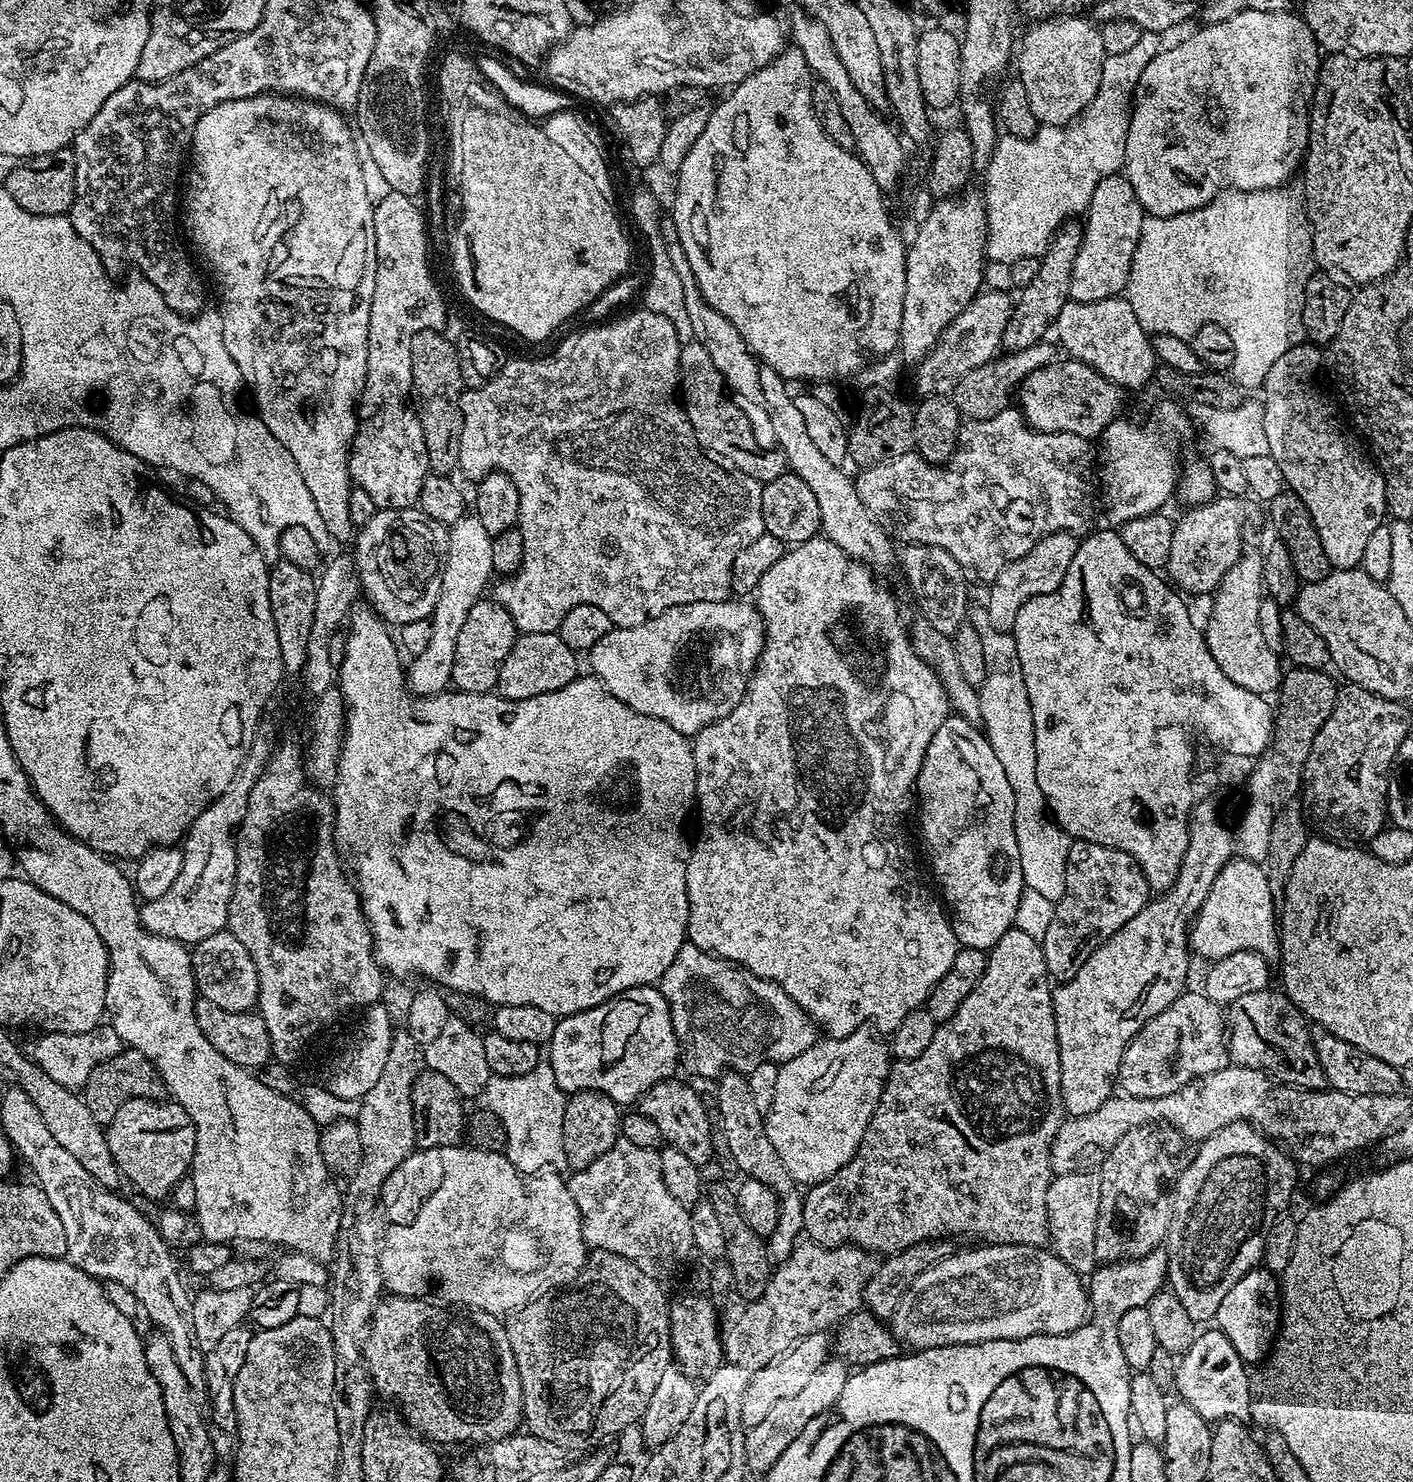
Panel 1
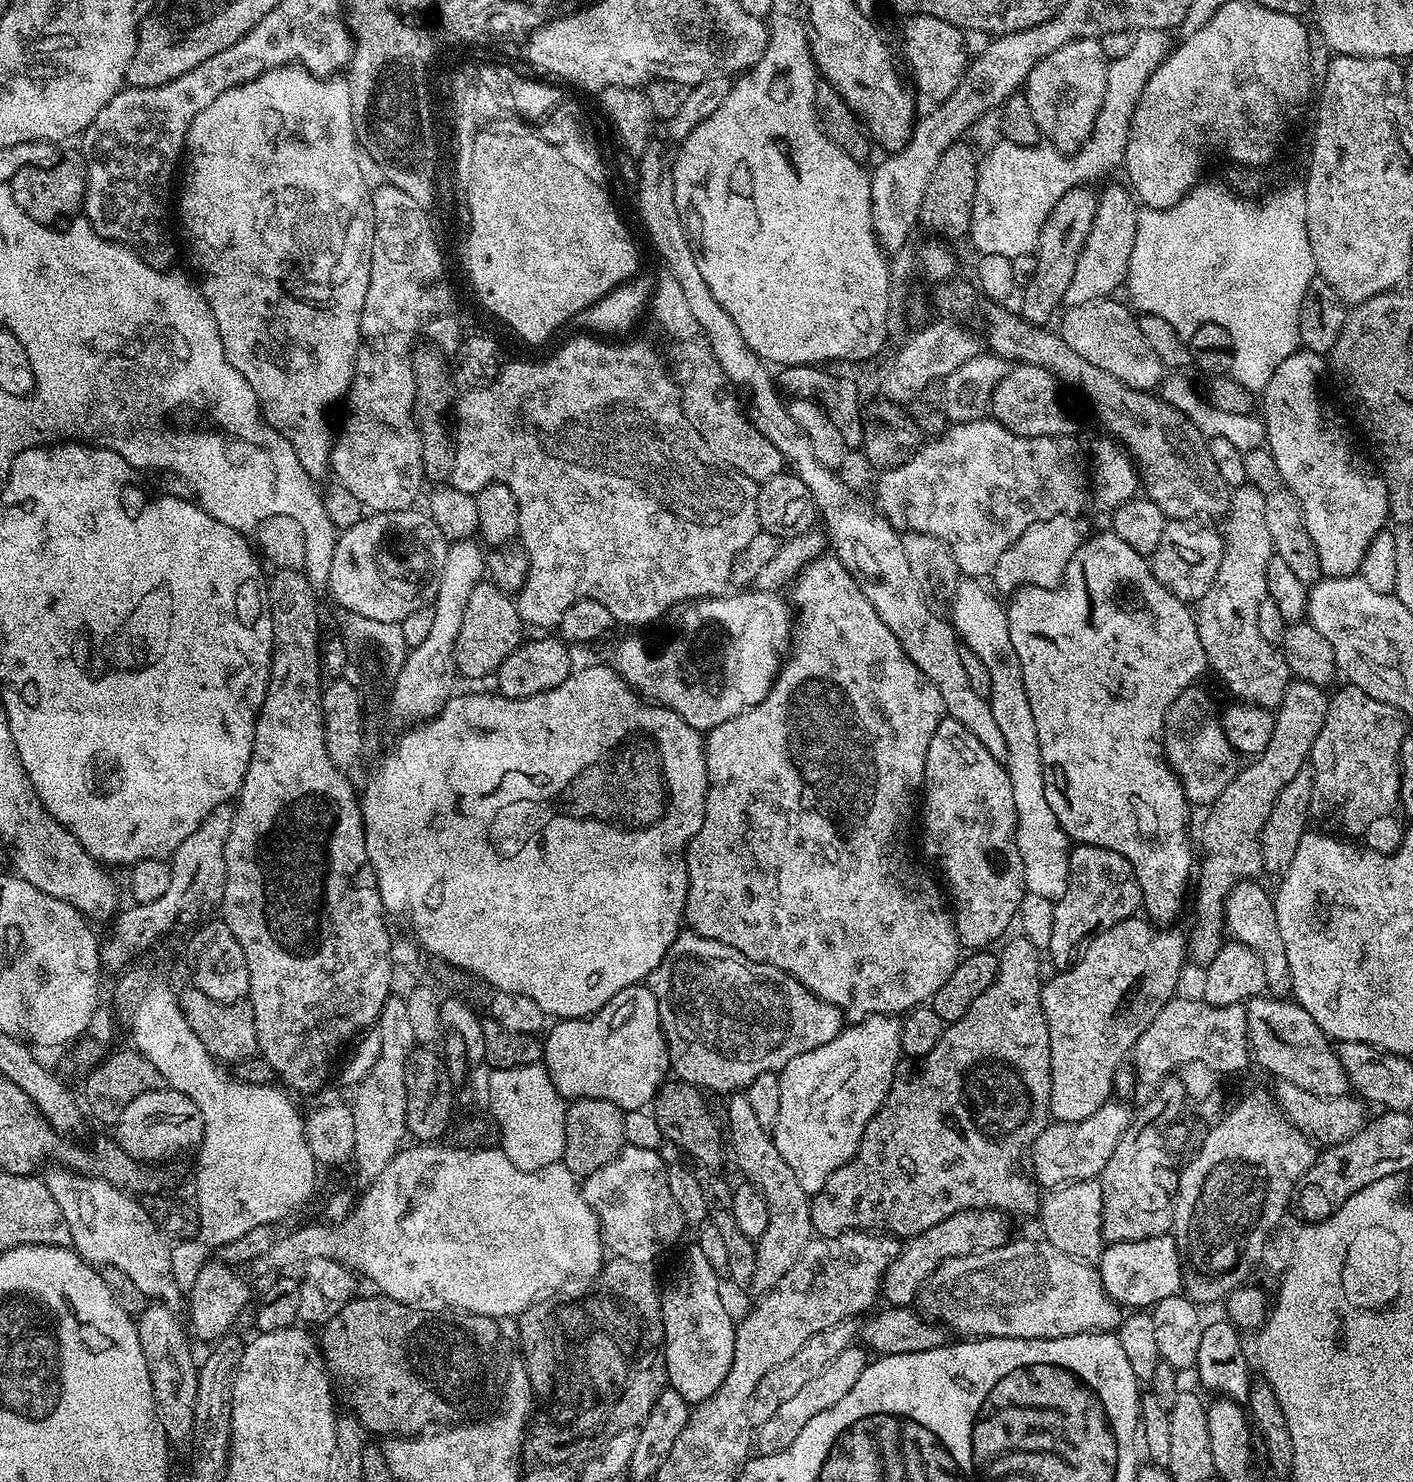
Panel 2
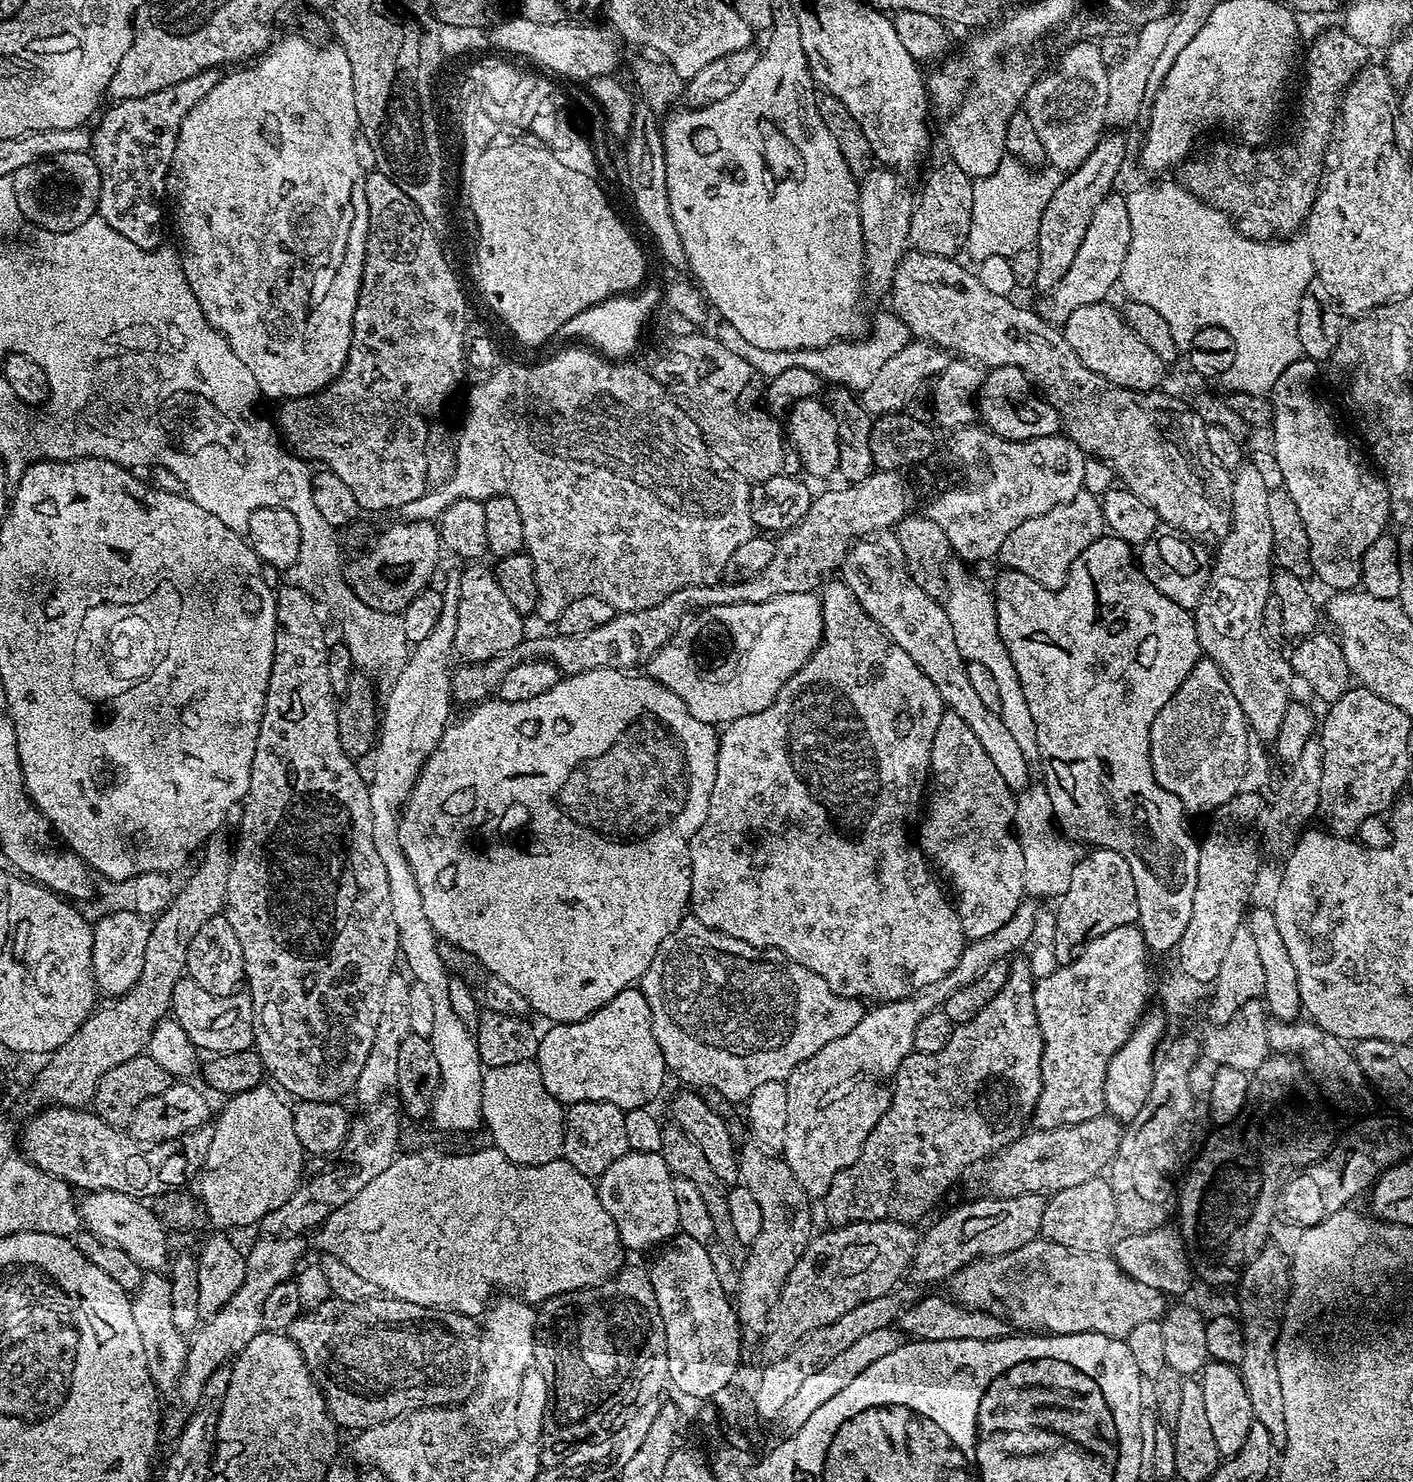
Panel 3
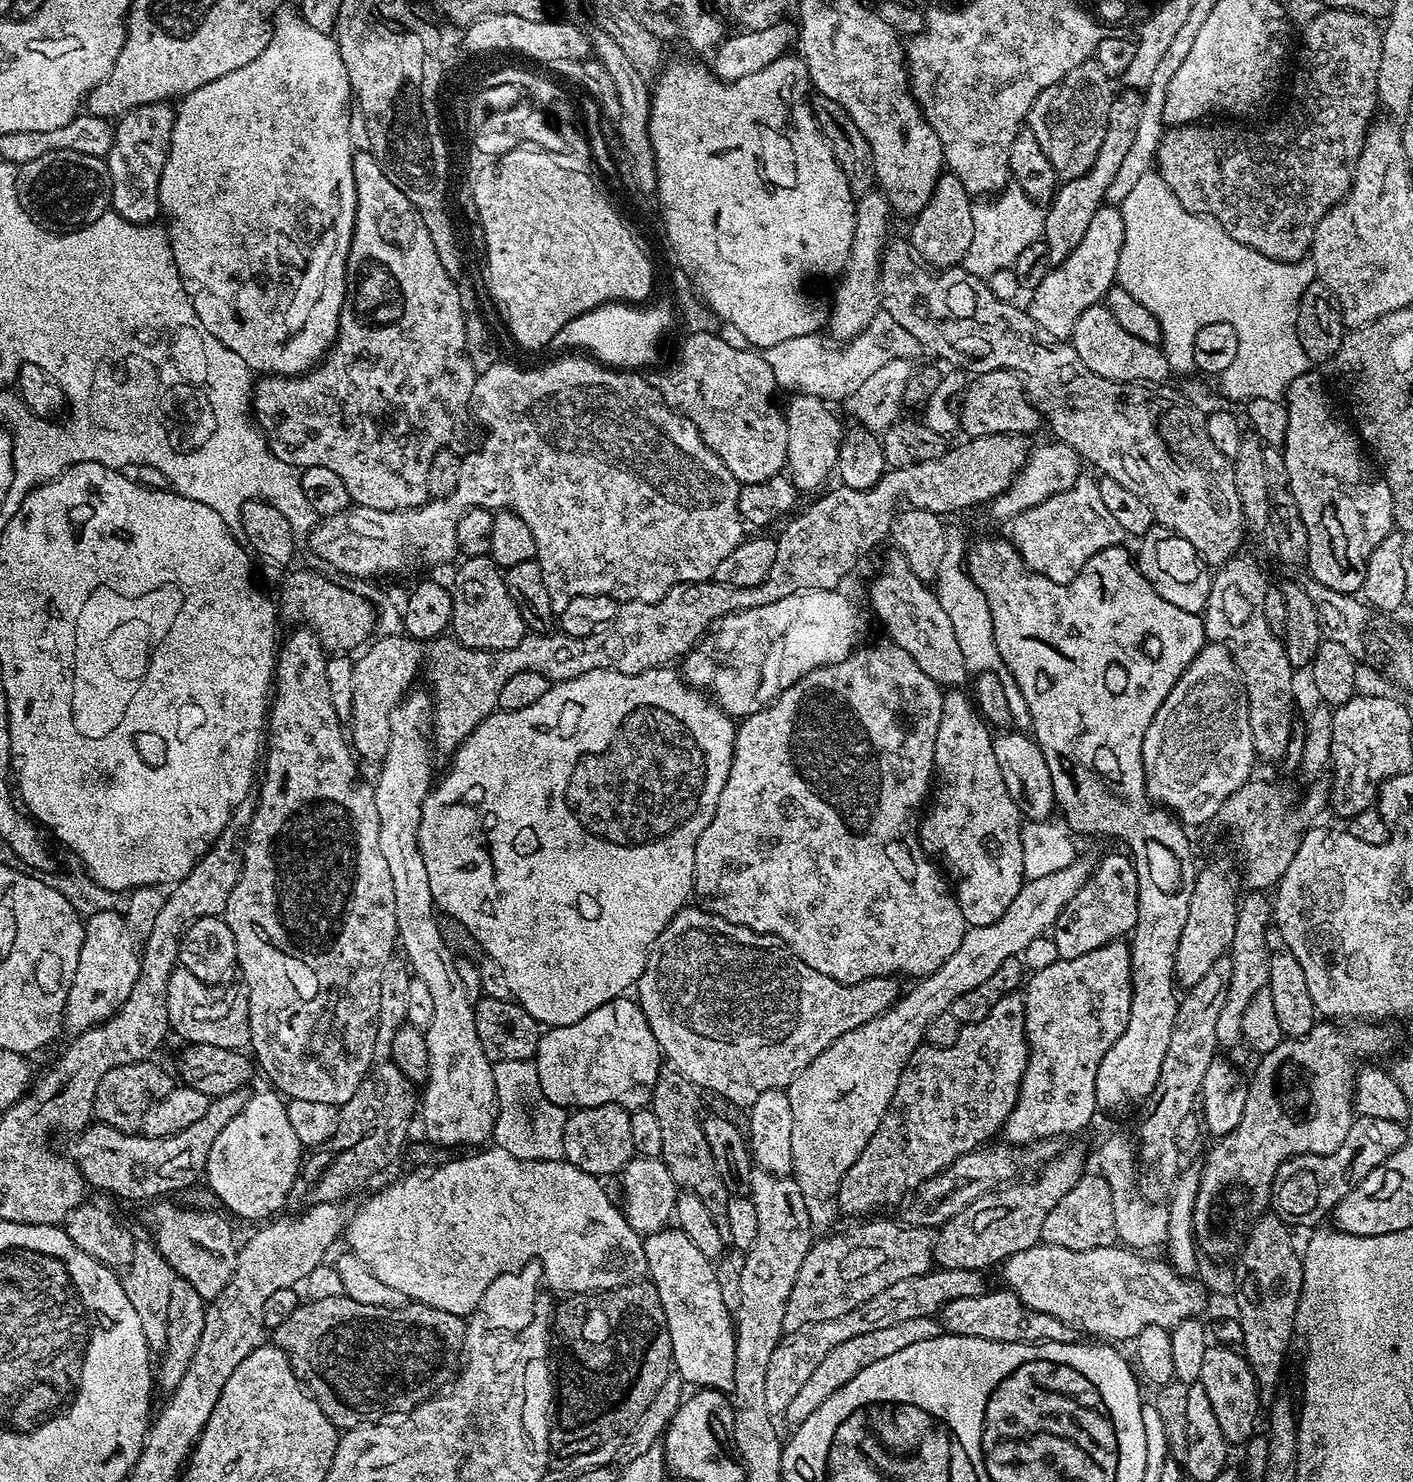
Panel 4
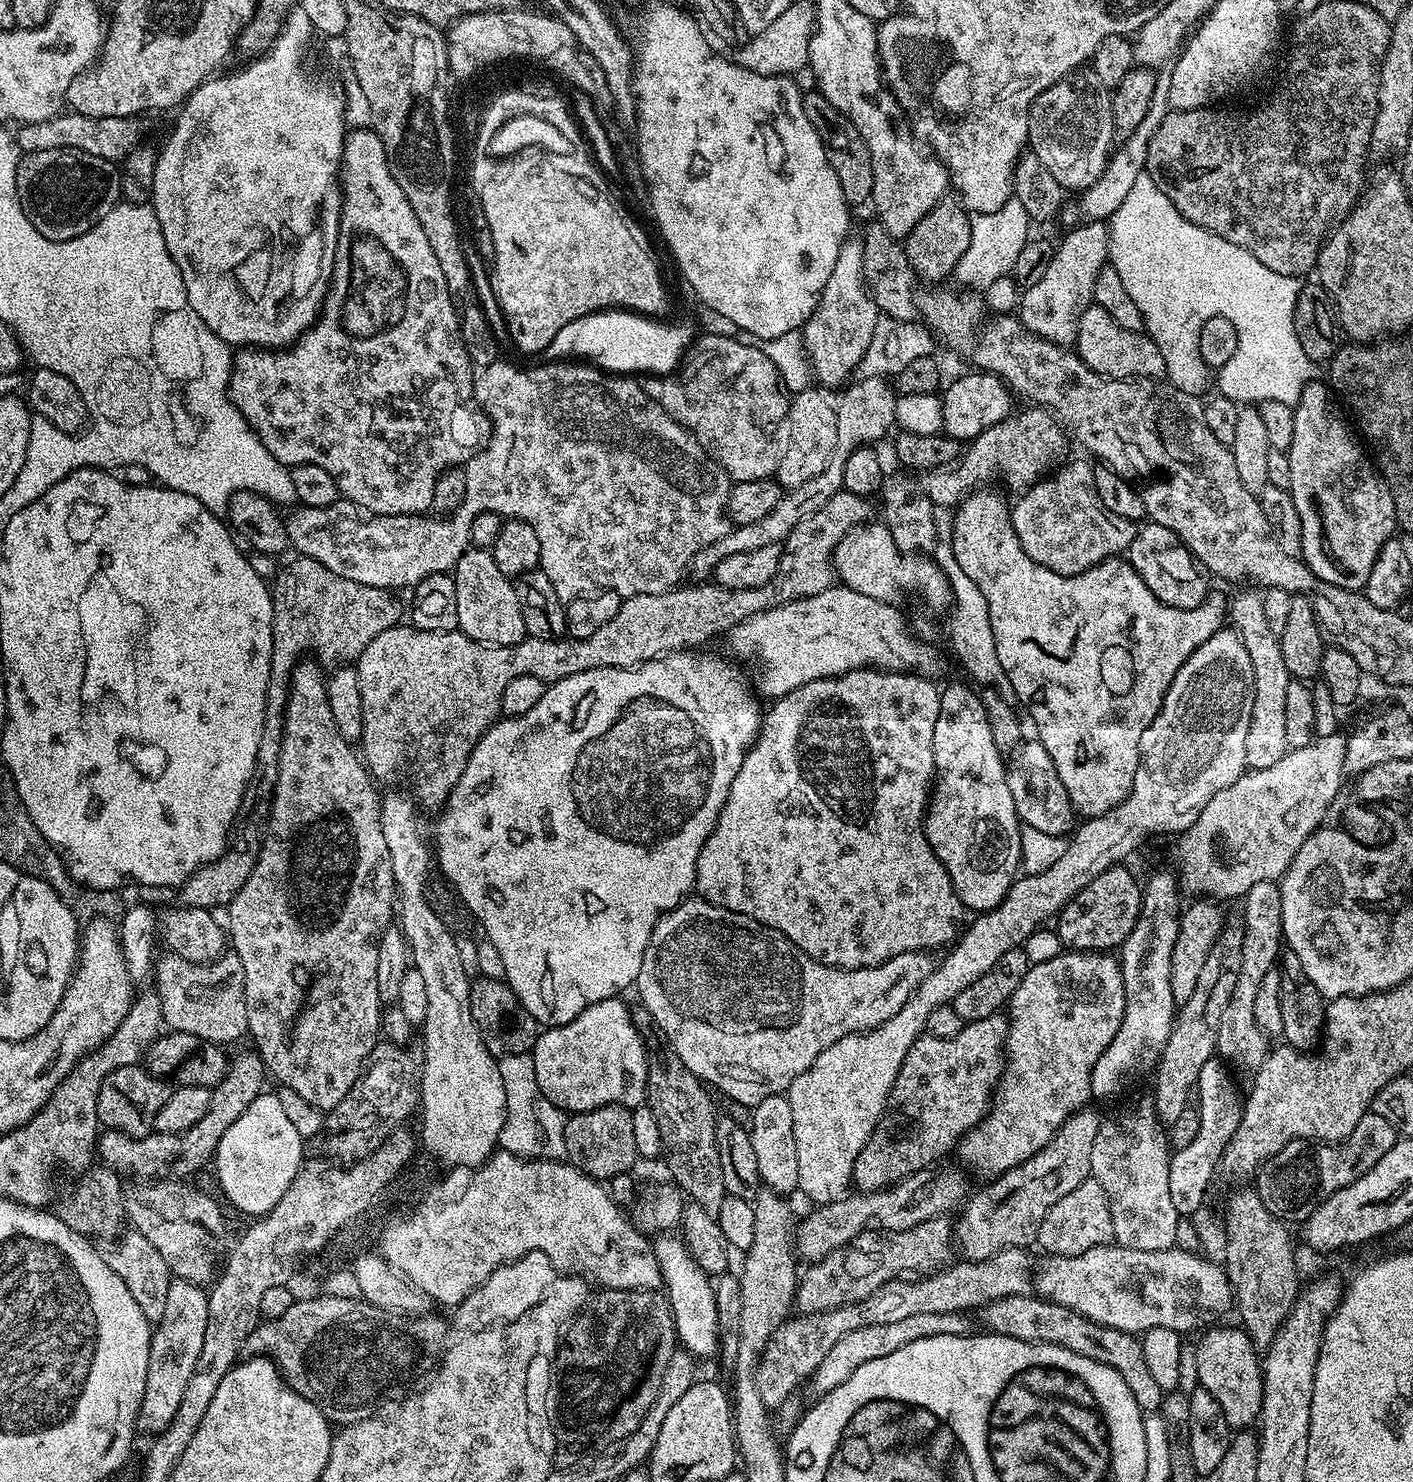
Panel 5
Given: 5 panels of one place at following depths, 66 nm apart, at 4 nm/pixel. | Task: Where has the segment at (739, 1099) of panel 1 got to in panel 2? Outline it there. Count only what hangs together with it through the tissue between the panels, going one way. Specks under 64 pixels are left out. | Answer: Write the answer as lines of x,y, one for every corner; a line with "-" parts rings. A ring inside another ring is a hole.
732,1094
728,1100
728,1128
726,1124
726,1140
730,1145
730,1156
736,1159
745,1181
753,1184
766,1198
766,1206
770,1206
770,1223
762,1238
755,1241
756,1265
751,1291
767,1294
771,1292
782,1278
786,1278
786,1270
798,1262
798,1254
806,1250
806,1246
814,1239
812,1231
812,1201
810,1194
802,1190
798,1178
794,1178
794,1170
786,1166
782,1154
778,1154
778,1146
772,1140
772,1133
762,1122
758,1122
750,1098
747,1094

